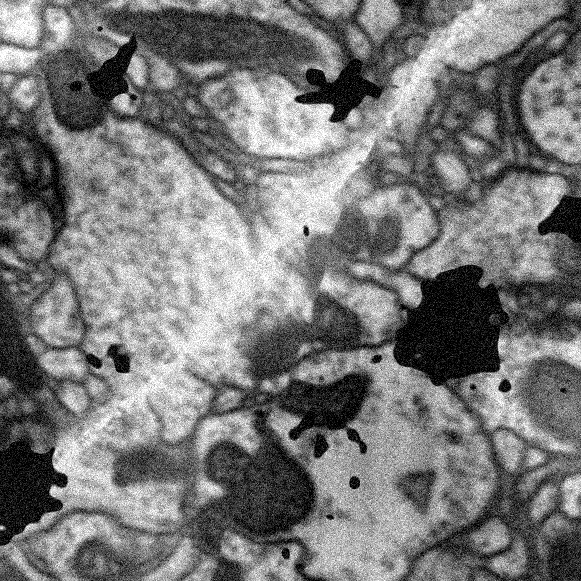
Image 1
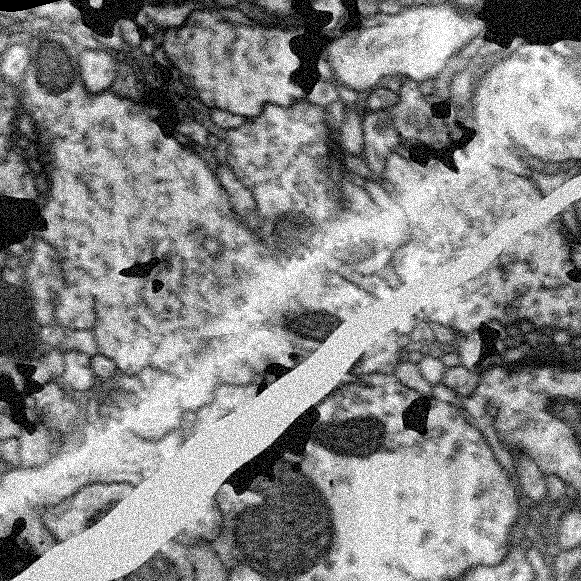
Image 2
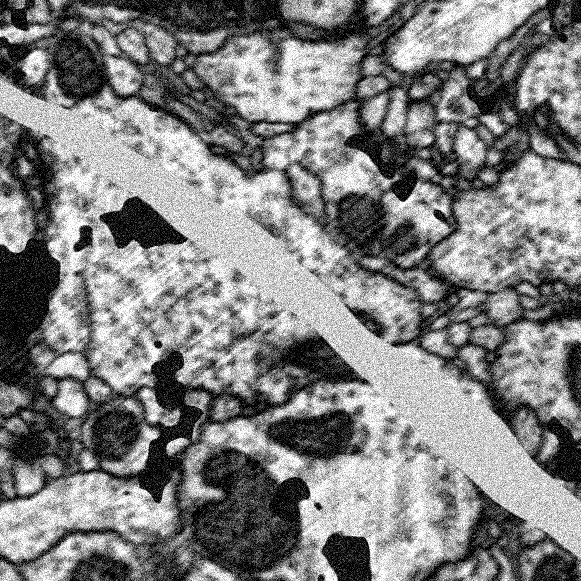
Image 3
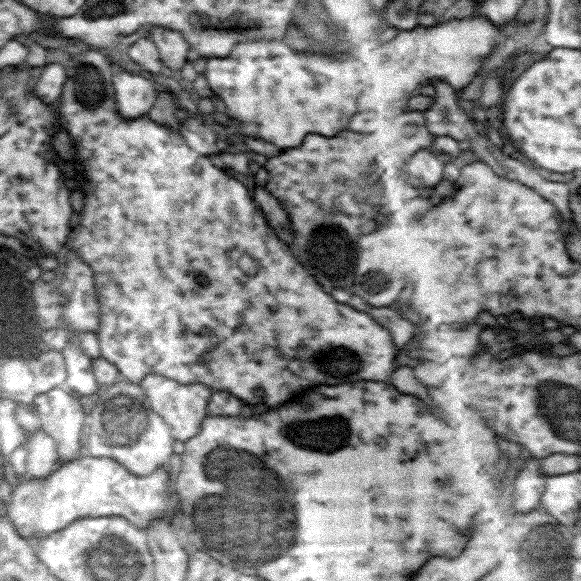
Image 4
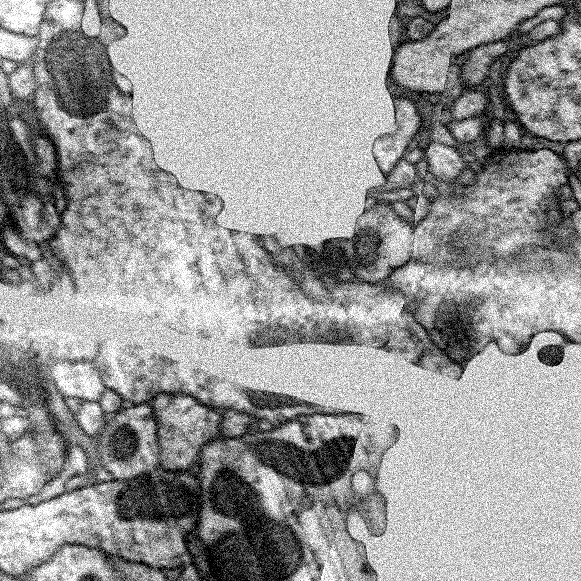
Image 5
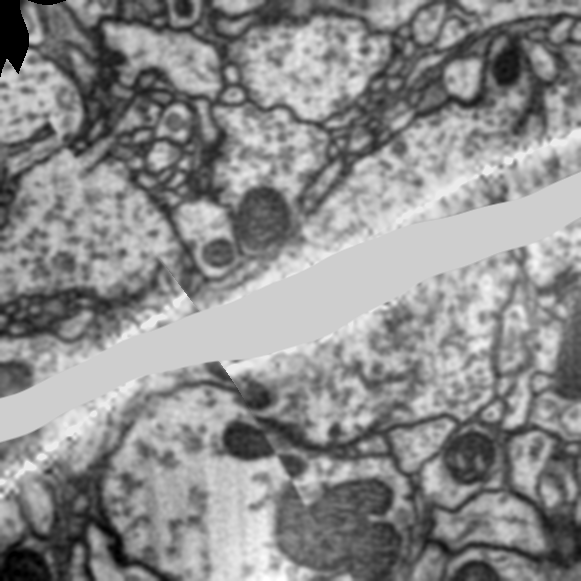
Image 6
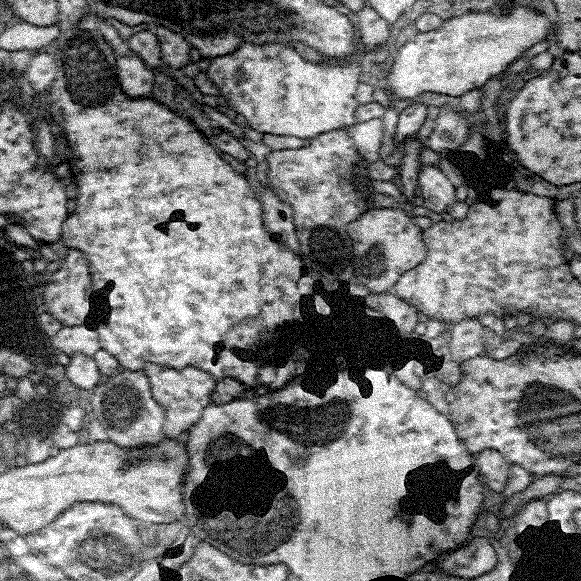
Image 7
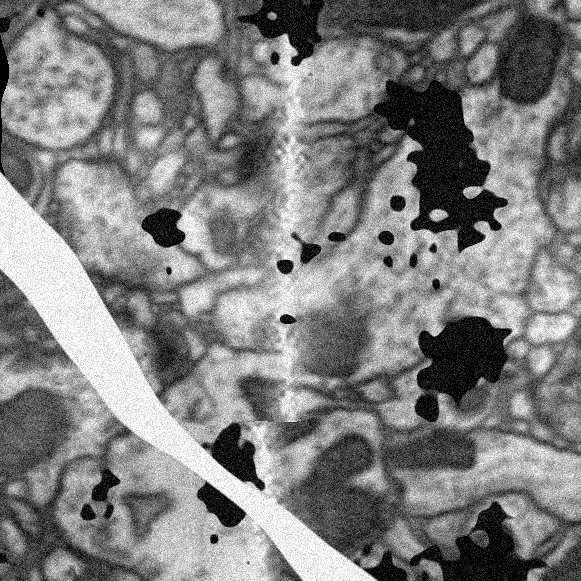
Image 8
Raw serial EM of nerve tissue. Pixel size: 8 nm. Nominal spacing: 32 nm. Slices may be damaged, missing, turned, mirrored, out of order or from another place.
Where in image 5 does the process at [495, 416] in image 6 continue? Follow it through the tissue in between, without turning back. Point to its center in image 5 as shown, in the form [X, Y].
[111, 401]

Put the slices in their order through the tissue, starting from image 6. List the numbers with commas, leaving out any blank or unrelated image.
6, 4, 2, 3, 7, 1, 8, 5

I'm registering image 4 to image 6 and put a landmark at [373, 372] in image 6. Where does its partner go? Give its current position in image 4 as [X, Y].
[223, 327]

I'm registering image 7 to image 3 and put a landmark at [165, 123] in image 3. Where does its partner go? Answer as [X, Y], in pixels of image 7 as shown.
[174, 128]

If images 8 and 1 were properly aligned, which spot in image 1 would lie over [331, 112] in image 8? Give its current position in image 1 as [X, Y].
[281, 149]

